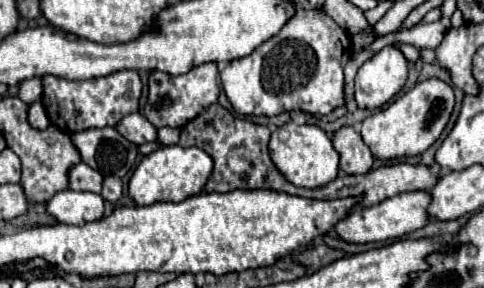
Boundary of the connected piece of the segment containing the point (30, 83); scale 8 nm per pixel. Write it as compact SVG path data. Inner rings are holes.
M41 77L27 79L27 81L23 81L21 87L19 87L19 97L21 97L25 103L41 101L41 95L43 95L43 83L41 83Z

